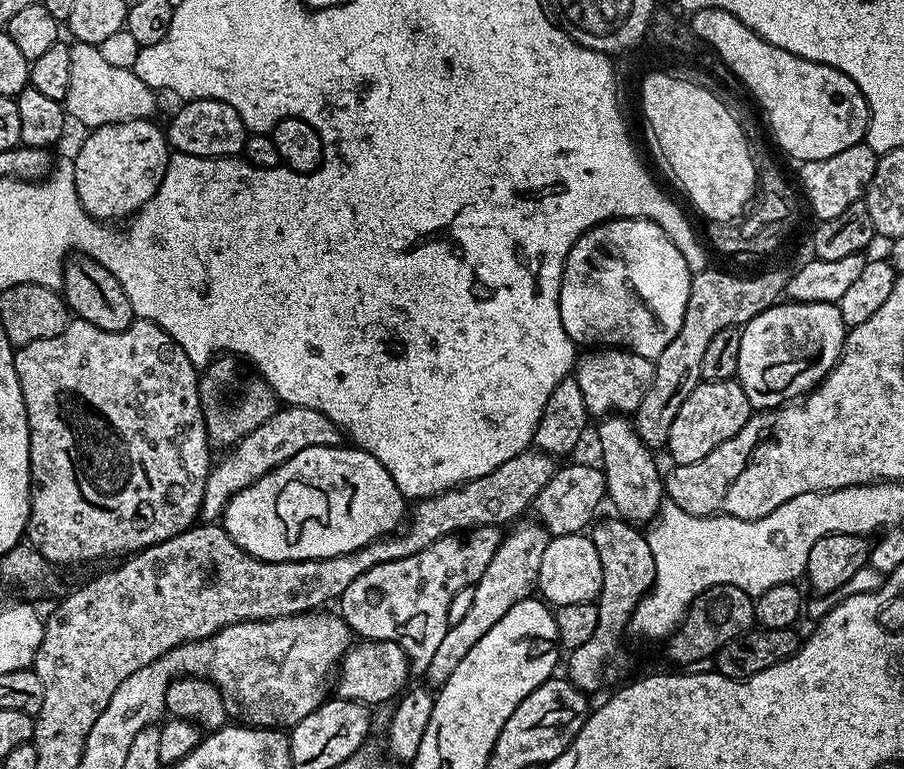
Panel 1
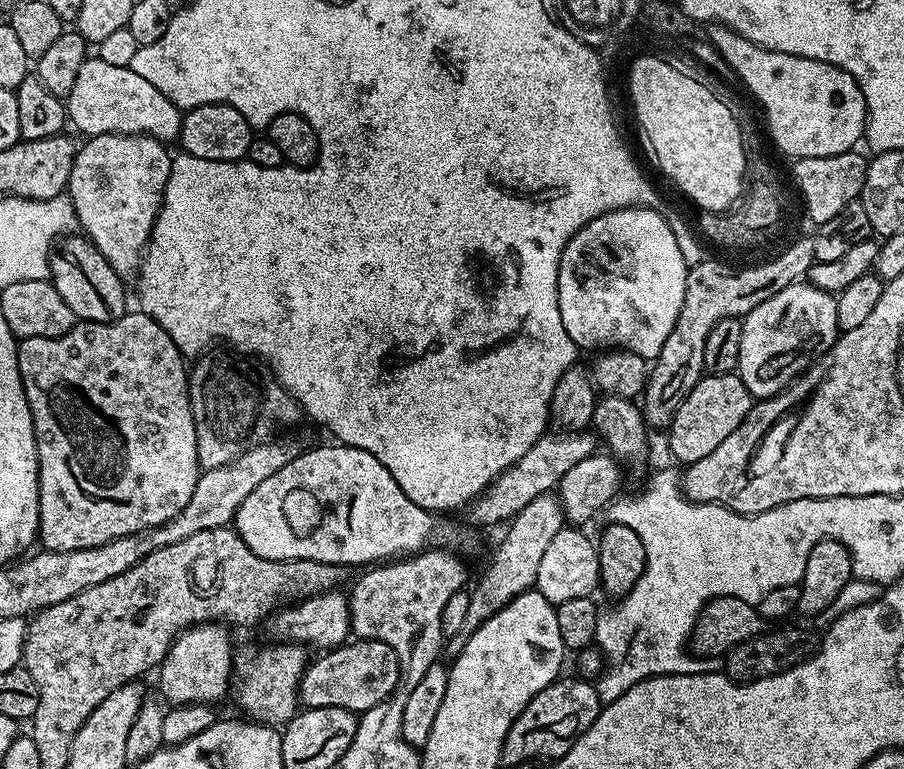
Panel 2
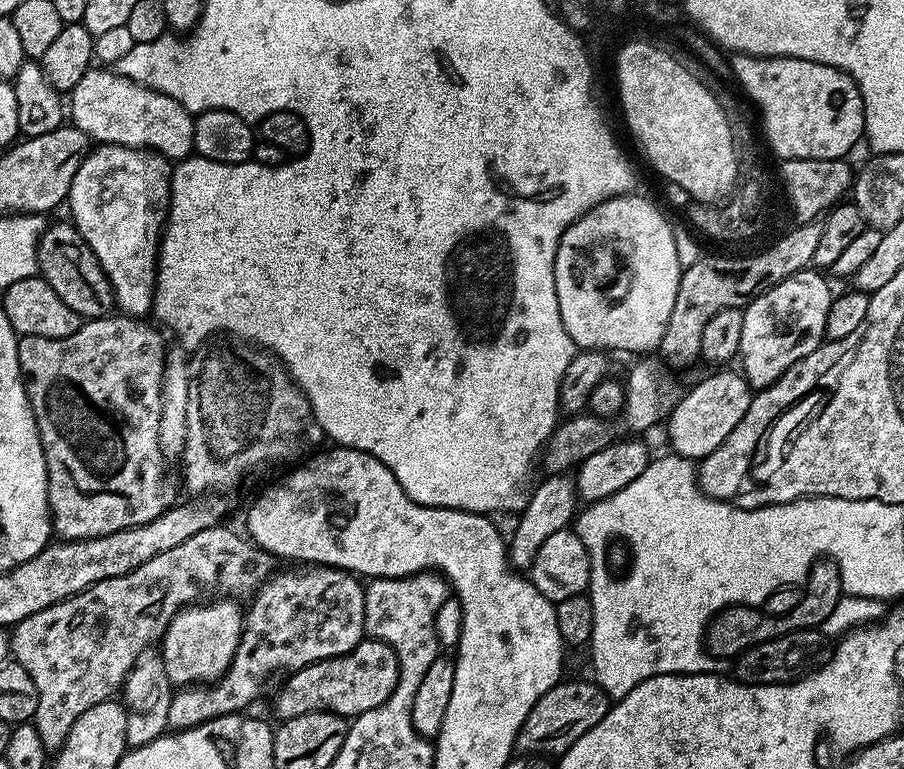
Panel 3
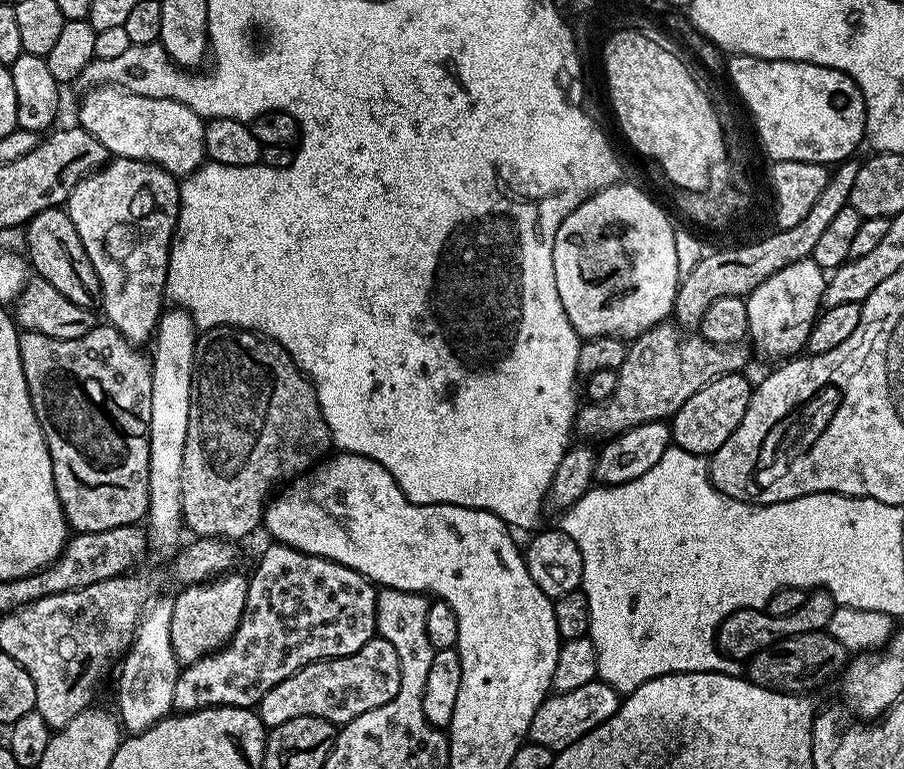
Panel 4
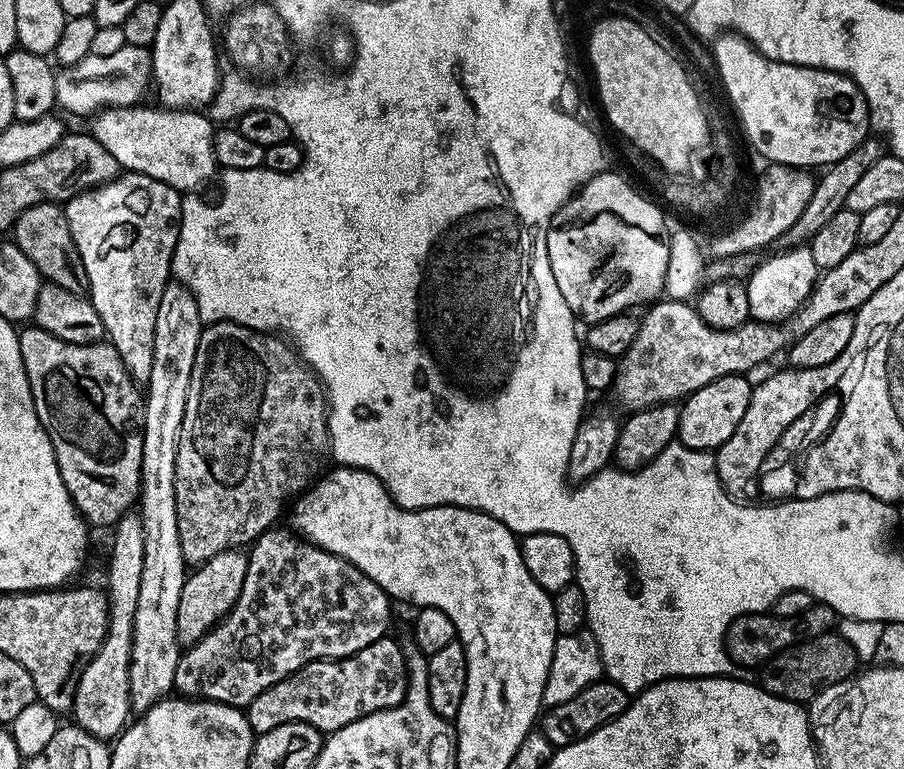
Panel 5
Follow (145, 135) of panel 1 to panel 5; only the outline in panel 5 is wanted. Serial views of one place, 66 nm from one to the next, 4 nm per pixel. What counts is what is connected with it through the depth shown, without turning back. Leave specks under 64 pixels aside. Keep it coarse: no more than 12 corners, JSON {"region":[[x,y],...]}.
{"region":[[121,171],[63,205],[87,295],[147,382],[181,193]]}

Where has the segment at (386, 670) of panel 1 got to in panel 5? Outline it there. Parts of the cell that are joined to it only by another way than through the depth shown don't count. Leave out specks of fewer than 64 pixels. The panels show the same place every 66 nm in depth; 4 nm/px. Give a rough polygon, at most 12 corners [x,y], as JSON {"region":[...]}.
{"region":[[391,635],[315,660],[248,704],[253,733],[331,734],[398,706],[408,661]]}

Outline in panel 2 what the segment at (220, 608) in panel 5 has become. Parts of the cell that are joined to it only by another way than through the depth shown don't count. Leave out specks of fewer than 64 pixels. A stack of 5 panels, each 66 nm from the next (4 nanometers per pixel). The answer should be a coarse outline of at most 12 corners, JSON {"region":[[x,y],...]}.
{"region":[[223,623],[185,628],[158,666],[177,704],[219,705],[234,655]]}

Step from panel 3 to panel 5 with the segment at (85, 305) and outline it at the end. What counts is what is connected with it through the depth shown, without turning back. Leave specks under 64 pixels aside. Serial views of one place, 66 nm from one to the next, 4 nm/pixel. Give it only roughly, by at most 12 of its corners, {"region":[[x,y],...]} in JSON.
{"region":[[61,205],[22,210],[10,236],[47,283],[87,293]]}

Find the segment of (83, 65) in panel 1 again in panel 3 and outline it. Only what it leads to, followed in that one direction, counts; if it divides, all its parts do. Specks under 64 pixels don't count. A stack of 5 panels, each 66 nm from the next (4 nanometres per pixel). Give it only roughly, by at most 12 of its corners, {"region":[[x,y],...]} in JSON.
{"region":[[104,66],[70,93],[97,145],[194,152],[193,113]]}

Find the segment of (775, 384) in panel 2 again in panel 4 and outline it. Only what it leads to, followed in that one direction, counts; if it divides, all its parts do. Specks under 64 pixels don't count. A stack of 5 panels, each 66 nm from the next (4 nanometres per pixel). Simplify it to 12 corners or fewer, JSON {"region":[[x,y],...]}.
{"region":[[811,258],[746,297],[751,347],[795,357],[822,311]]}

